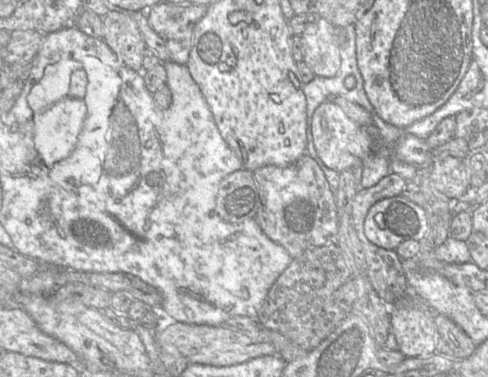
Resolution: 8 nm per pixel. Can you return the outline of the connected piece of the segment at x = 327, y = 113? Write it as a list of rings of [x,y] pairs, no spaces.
[[[323,102],[315,109],[311,122],[311,133],[317,155],[326,167],[338,173],[362,164],[376,146],[368,127],[353,122],[334,103]]]

